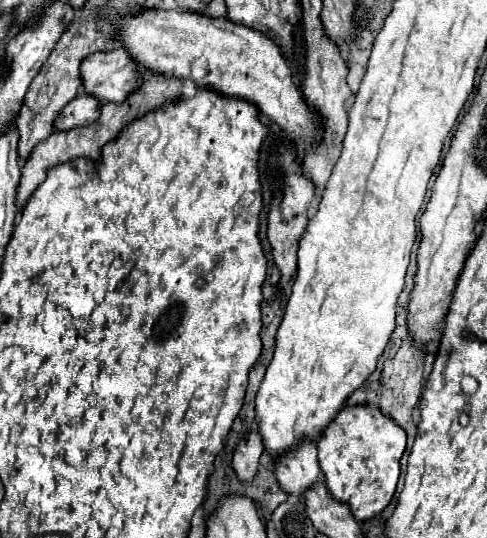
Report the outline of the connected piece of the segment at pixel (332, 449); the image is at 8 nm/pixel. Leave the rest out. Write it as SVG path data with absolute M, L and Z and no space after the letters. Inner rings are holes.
M344 406L342 414L328 424L318 442L318 462L326 478L326 488L336 502L350 506L358 522L380 514L392 500L400 476L400 458L406 448L406 432L380 410L362 406Z

